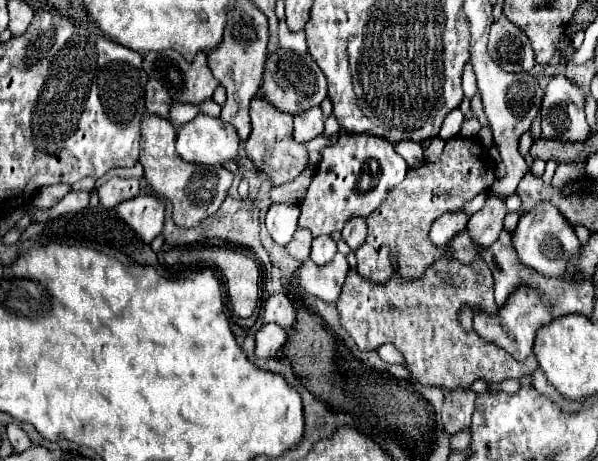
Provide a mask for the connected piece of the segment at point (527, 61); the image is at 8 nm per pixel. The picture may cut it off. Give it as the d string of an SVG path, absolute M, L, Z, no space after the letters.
M506 16L492 24L488 52L492 58L498 58L498 64L506 64L506 70L512 68L514 72L530 72L536 64L528 38Z

